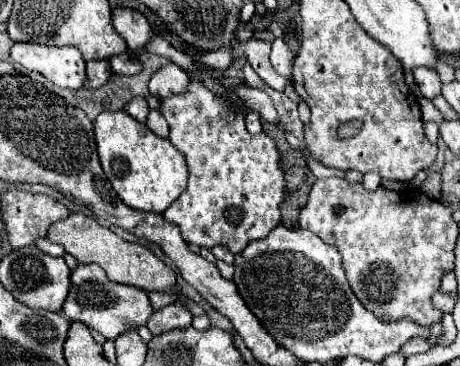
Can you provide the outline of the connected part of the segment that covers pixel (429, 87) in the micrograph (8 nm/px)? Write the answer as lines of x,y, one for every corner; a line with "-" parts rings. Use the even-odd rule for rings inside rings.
416,68
416,70
414,70
414,78
416,78
416,84
418,84
420,92
424,94
424,98
434,100
436,96
440,96
440,92
442,92
442,82
440,82
436,70

